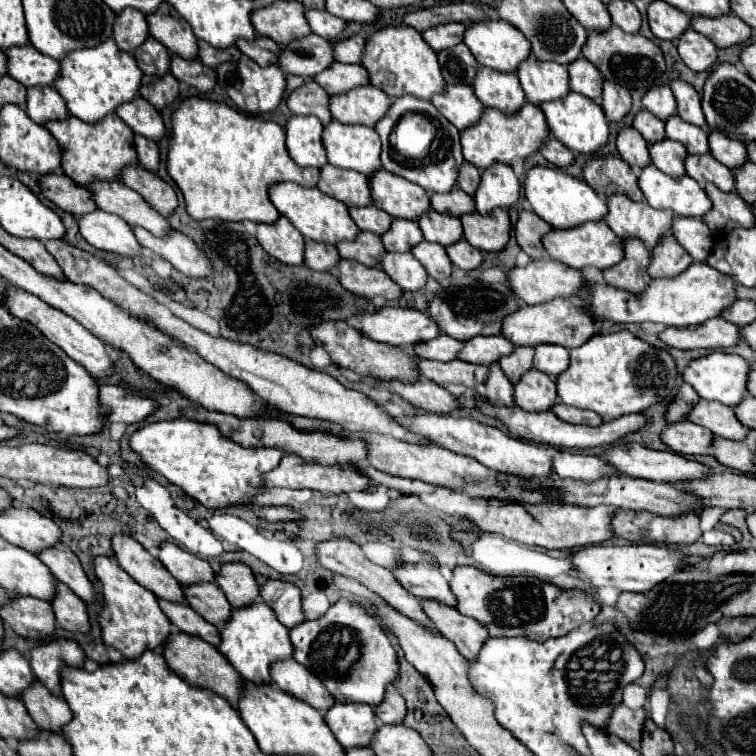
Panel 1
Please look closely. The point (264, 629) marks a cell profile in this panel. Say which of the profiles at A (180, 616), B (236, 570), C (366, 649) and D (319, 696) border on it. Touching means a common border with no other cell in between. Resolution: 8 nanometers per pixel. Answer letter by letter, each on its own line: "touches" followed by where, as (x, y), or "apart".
A: touches (219, 637)
B: touches (245, 604)
C: touches (290, 642)
D: touches (275, 661)

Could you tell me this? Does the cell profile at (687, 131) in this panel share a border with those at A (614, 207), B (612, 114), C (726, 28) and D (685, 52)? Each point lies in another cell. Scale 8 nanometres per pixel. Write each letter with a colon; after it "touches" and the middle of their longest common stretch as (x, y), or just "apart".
A: apart
B: apart
C: apart
D: apart

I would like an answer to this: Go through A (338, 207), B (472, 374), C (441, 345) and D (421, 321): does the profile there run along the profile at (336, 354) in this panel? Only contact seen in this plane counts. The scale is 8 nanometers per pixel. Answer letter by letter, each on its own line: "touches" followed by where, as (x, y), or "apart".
A: apart
B: touches (416, 367)
C: touches (414, 352)
D: touches (378, 341)

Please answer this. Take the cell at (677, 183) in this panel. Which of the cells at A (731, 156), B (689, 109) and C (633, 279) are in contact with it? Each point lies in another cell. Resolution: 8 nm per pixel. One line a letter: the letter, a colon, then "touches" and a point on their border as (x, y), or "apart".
A: apart
B: apart
C: apart

